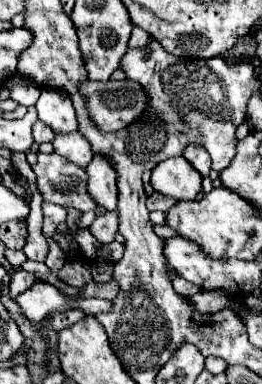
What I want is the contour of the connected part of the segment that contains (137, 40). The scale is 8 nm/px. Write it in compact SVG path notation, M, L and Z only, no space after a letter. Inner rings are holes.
M134 27L128 47L130 47L130 49L132 49L132 47L134 47L134 49L142 49L142 45L148 45L148 43L150 43L150 35L148 35L144 29Z

